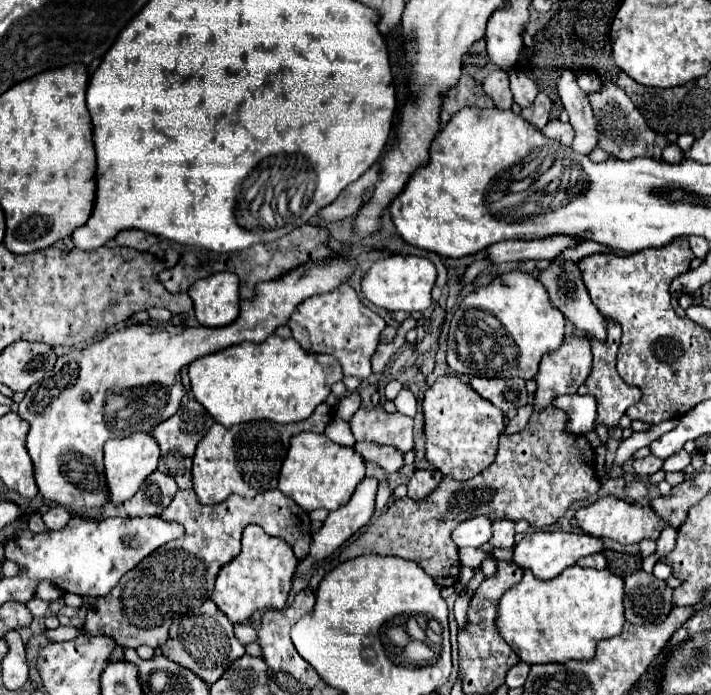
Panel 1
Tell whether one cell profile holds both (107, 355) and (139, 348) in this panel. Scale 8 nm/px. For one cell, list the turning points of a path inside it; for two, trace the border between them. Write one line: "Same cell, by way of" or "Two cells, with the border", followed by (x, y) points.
Same cell, by way of (124, 365)

